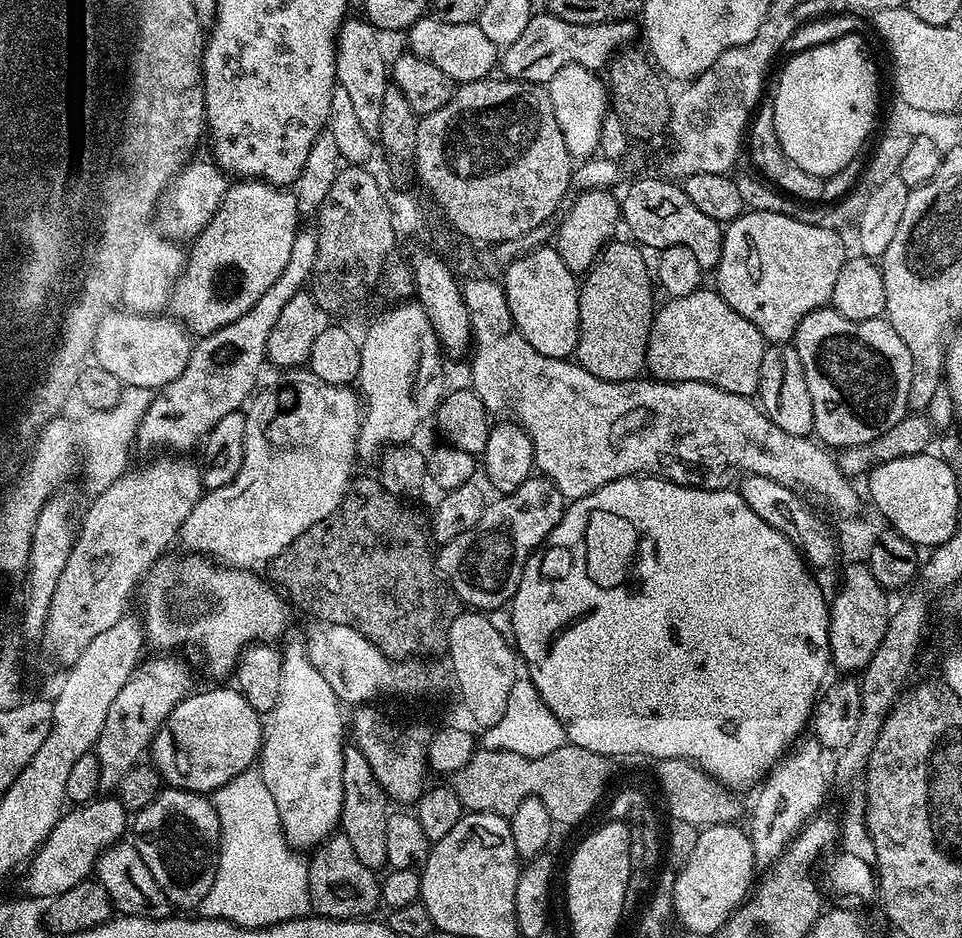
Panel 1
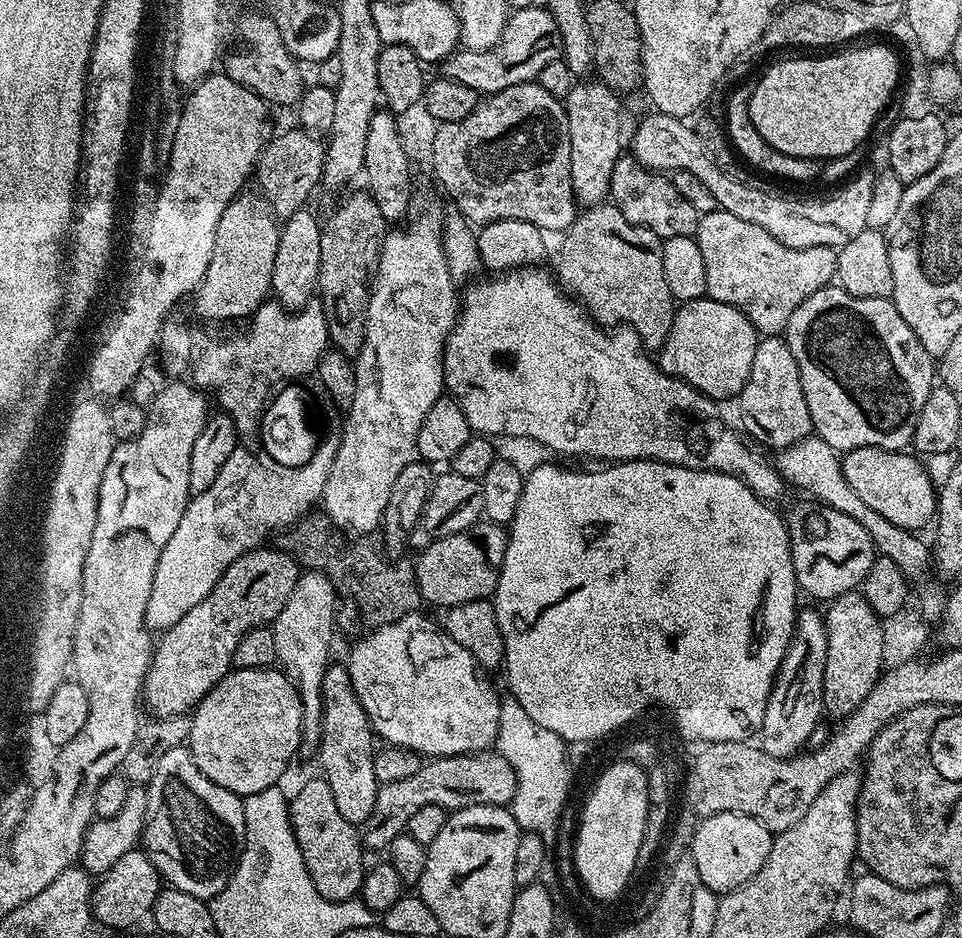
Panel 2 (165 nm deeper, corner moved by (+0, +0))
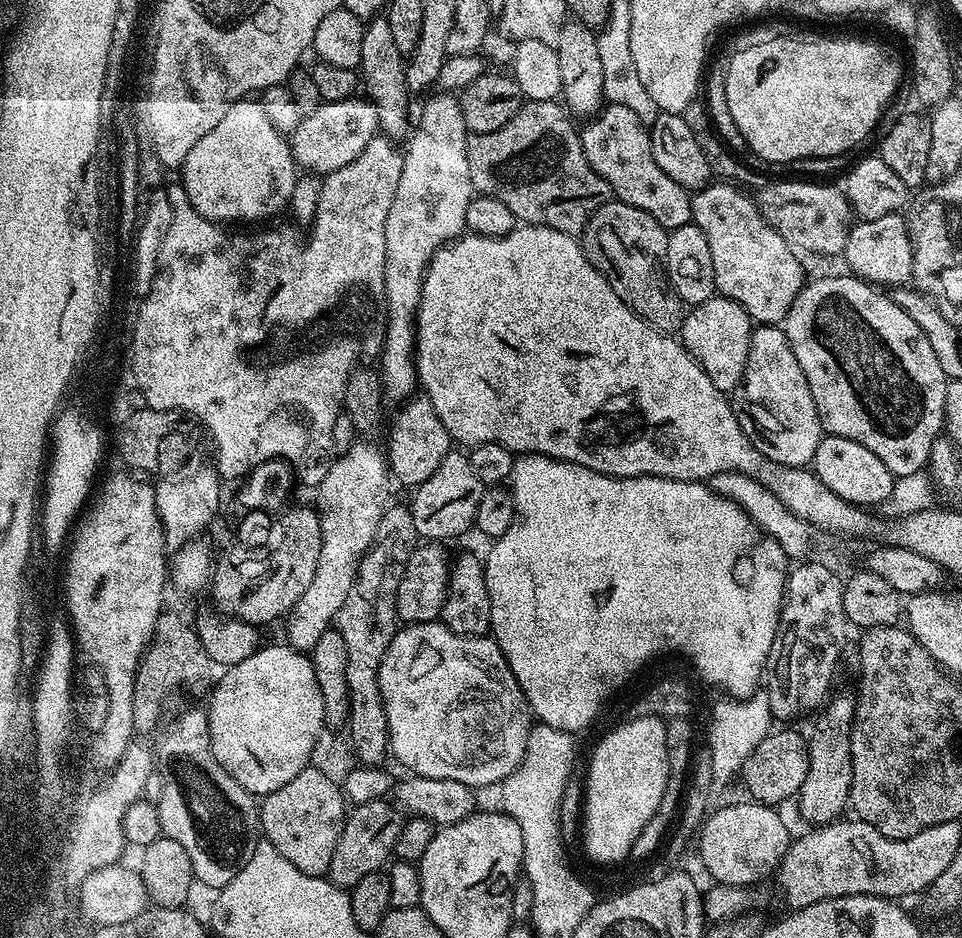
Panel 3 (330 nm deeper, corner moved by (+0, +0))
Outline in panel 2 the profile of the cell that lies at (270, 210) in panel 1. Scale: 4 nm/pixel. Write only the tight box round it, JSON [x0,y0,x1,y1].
[254,127,326,218]

